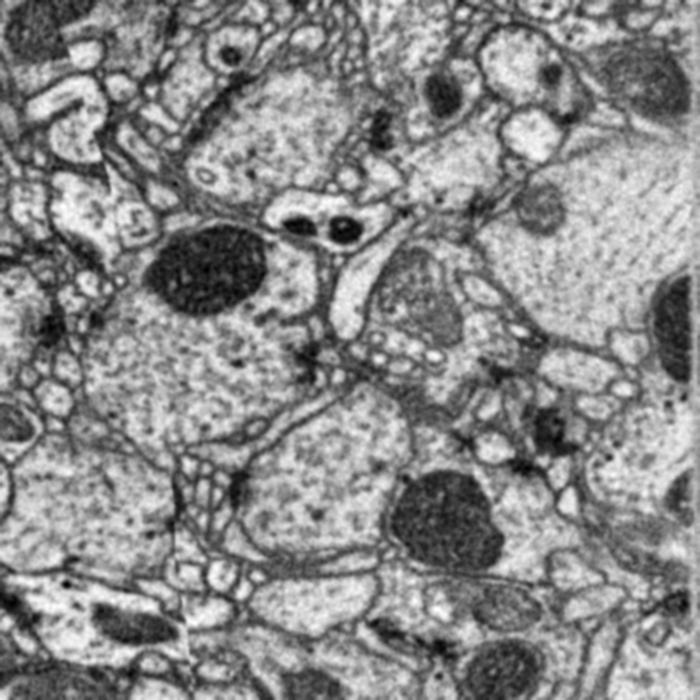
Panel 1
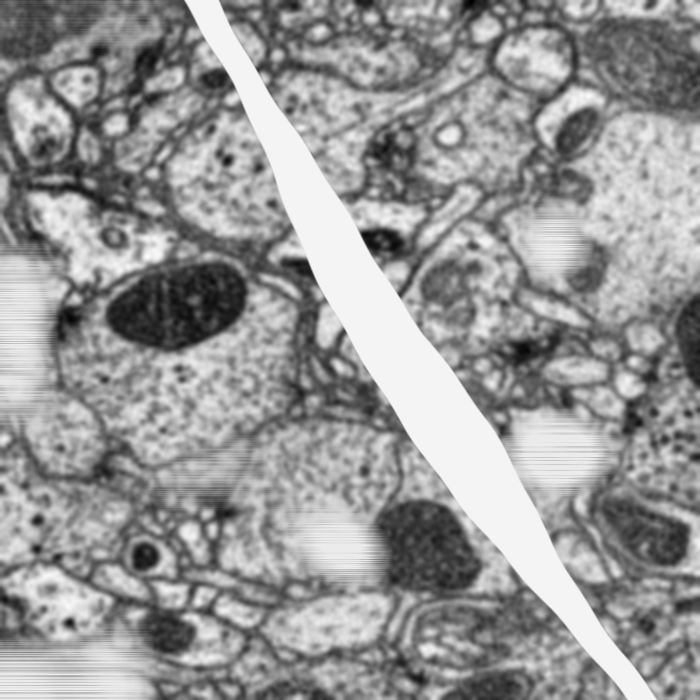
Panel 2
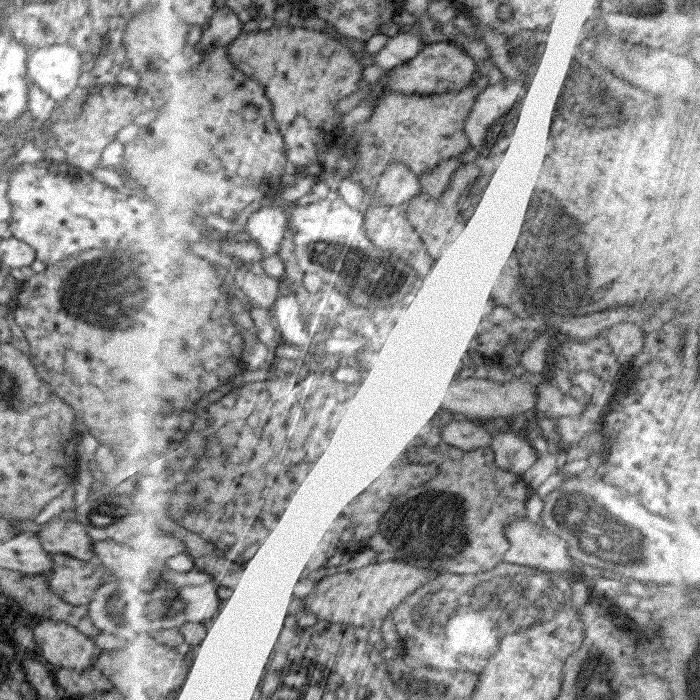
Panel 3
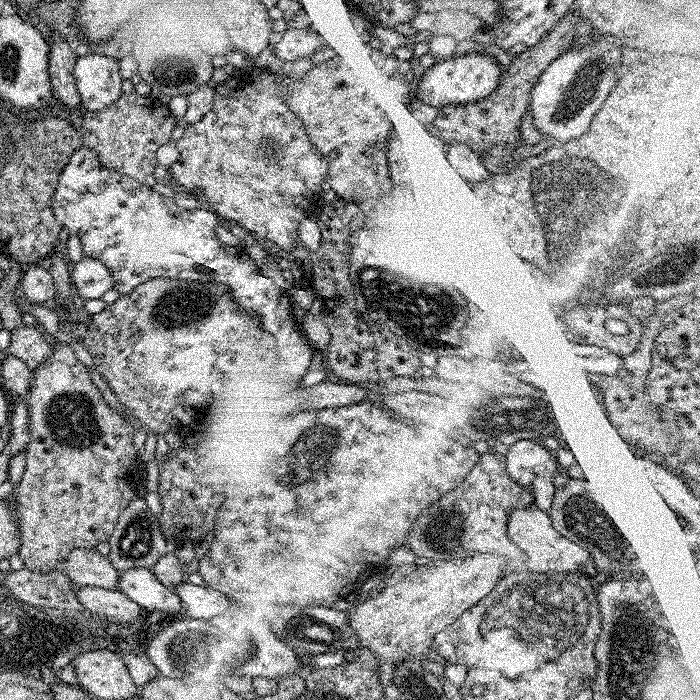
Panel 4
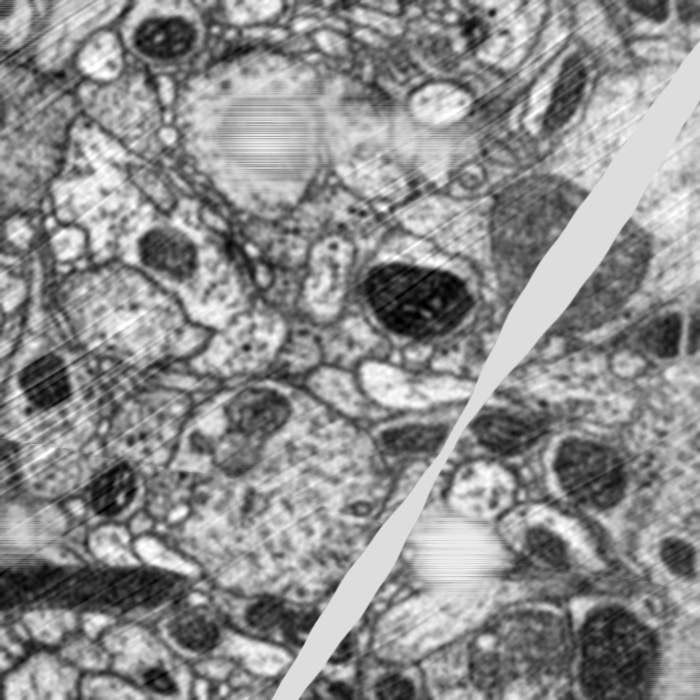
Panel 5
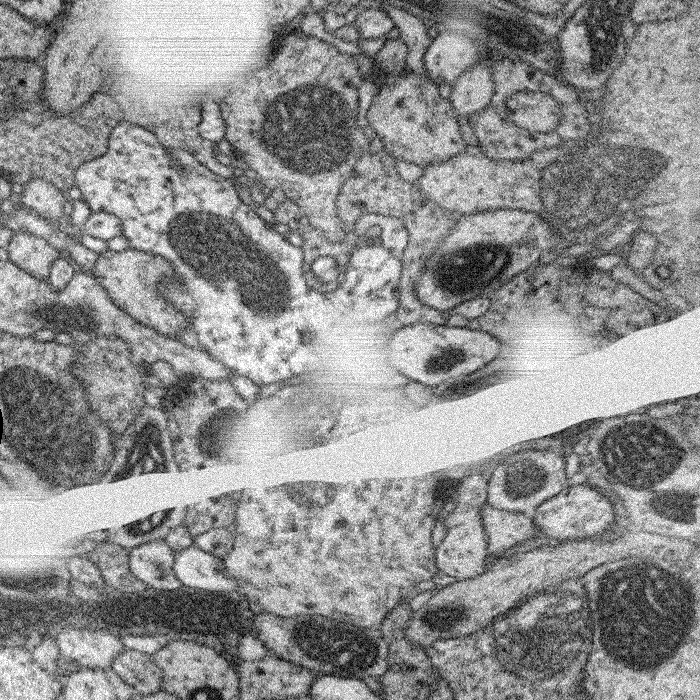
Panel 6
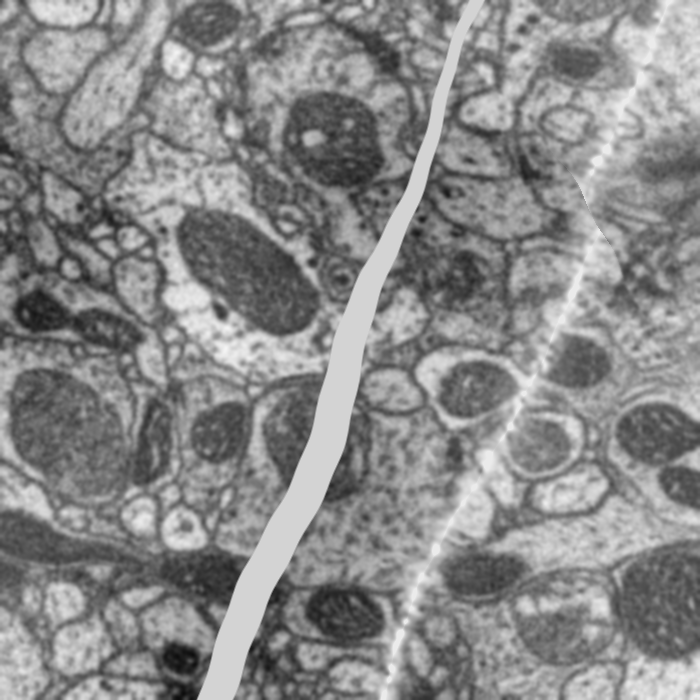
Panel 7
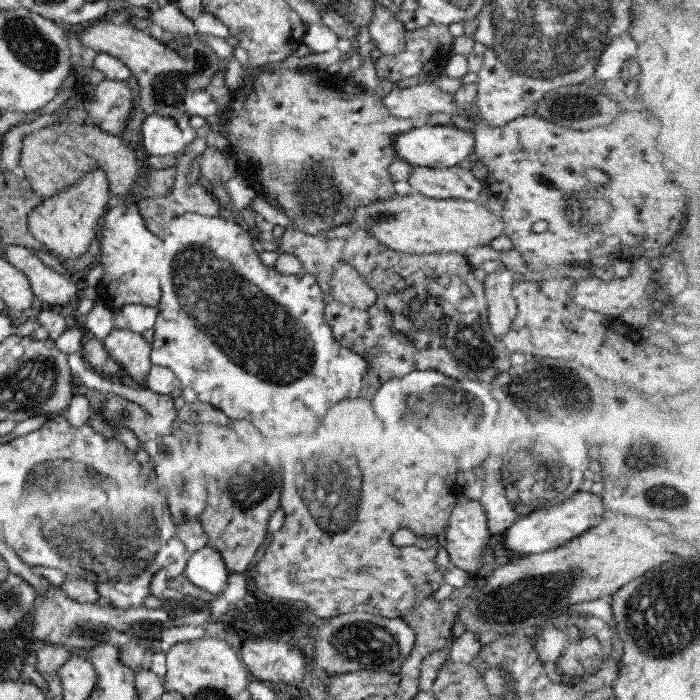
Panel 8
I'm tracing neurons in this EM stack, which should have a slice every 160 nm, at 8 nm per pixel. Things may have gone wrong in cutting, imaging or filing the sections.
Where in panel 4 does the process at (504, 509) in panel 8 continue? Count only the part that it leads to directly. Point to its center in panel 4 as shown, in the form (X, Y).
(545, 550)

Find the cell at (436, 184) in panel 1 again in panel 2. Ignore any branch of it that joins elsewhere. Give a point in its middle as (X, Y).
(499, 137)

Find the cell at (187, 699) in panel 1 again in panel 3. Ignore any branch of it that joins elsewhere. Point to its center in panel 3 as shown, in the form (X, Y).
(63, 646)

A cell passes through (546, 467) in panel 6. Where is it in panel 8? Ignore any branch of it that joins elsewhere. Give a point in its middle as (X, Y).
(535, 476)

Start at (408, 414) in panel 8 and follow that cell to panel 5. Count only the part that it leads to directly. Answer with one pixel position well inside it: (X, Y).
(391, 388)

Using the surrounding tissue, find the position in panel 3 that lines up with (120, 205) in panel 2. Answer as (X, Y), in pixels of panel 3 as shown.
(78, 183)

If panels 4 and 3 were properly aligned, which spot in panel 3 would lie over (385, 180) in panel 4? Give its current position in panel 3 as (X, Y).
(357, 159)

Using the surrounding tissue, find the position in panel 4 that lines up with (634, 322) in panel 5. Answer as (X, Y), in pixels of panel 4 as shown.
(652, 256)

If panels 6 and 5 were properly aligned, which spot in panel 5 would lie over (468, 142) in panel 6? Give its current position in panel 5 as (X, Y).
(439, 184)

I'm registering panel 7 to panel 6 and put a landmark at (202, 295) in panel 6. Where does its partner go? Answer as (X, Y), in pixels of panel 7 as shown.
(210, 301)

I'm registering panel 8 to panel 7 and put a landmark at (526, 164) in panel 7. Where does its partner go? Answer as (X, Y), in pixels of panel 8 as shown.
(486, 186)

